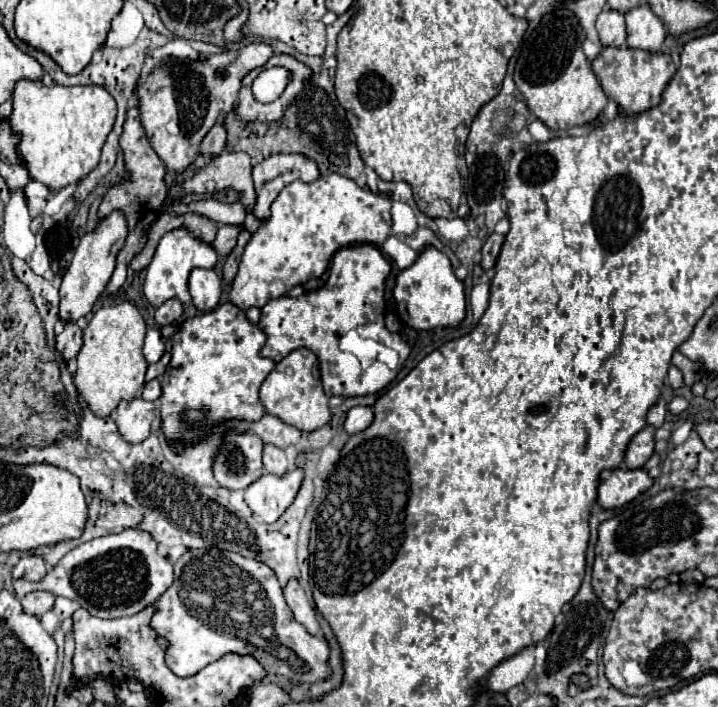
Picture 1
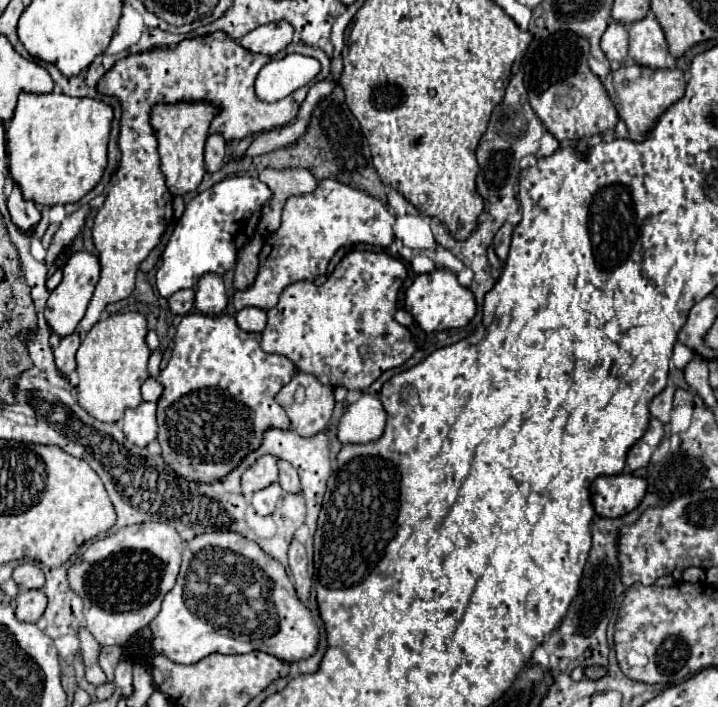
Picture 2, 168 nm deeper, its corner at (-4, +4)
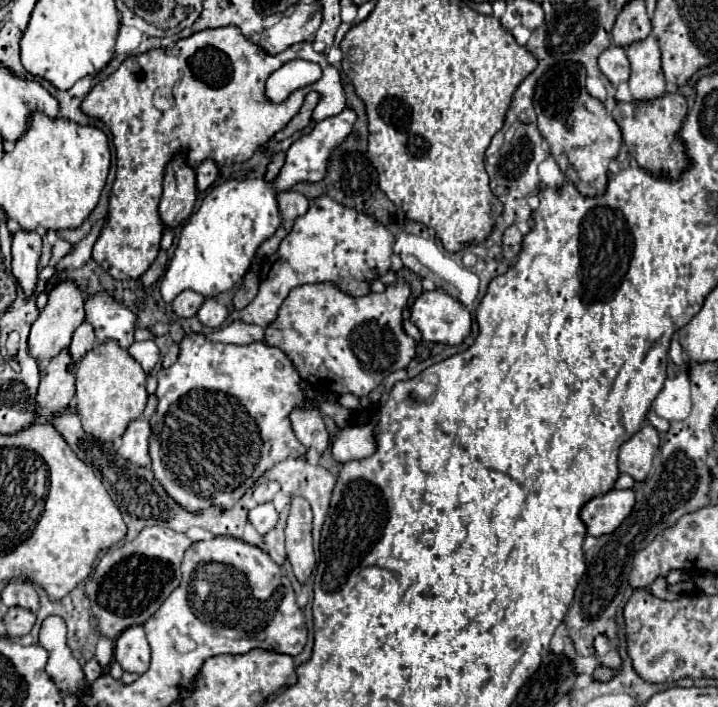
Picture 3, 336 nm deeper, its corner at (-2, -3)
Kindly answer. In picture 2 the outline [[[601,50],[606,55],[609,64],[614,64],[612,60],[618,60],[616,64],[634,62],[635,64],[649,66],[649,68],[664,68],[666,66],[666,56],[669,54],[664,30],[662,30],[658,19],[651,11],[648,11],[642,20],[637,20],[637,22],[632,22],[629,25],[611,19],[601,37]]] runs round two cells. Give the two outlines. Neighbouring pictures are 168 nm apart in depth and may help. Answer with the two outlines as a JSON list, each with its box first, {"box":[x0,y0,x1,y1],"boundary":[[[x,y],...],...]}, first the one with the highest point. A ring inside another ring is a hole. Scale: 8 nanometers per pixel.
[{"box":[627,11,669,68],"boundary":[[[651,11],[645,18],[627,25],[629,32],[628,56],[629,62],[649,66],[649,68],[664,68],[669,47],[664,30]]]},{"box":[601,19,629,64],"boundary":[[[611,19],[601,37],[601,50],[606,55],[607,62],[609,64],[614,64],[612,60],[618,60],[616,64],[629,62],[628,47],[629,32],[627,25]]]}]

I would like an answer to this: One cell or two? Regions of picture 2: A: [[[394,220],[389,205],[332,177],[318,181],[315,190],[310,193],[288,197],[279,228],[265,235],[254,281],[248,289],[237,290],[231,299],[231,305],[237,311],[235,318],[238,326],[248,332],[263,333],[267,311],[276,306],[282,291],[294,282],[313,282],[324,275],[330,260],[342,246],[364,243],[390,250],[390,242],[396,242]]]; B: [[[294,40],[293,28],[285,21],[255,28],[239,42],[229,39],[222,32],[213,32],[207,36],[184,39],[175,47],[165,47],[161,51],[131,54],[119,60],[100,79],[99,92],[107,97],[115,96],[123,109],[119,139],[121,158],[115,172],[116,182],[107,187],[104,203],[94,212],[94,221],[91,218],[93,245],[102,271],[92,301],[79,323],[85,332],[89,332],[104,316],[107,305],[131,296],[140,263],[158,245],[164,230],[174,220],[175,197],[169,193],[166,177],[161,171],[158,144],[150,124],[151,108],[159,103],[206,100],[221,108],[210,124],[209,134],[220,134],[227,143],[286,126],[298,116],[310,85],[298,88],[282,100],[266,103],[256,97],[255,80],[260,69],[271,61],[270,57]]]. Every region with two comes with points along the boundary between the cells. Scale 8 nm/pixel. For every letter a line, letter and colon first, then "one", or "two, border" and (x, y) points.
A: two, border (237, 311), (246, 306), (261, 307), (266, 311)
B: two, border (240, 42), (245, 50), (261, 53), (269, 57)

